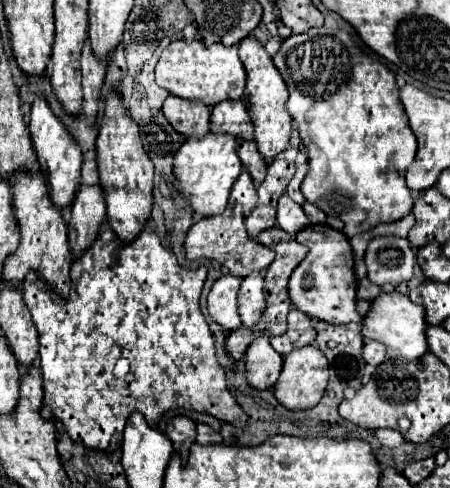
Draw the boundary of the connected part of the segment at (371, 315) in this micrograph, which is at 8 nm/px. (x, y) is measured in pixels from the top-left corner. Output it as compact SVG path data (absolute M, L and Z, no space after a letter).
M390 292L390 294L380 294L372 306L370 312L364 318L362 334L366 340L378 340L386 344L390 354L402 356L404 360L416 360L422 358L428 352L428 342L426 342L426 314L420 304L414 304L408 296L400 292Z

